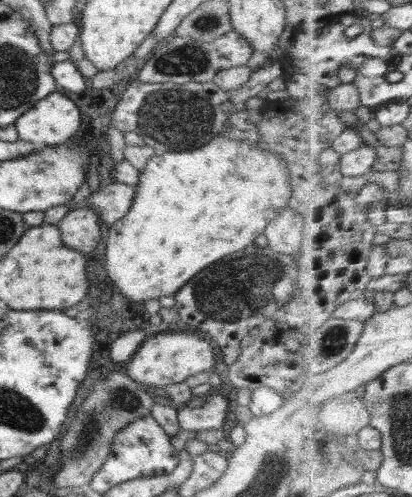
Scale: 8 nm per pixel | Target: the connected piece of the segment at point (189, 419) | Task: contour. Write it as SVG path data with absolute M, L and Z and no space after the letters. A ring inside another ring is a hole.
M223 393L208 396L209 401L201 407L183 406L177 409L179 426L190 432L208 429L222 429L226 420L226 410L233 403L227 403Z

